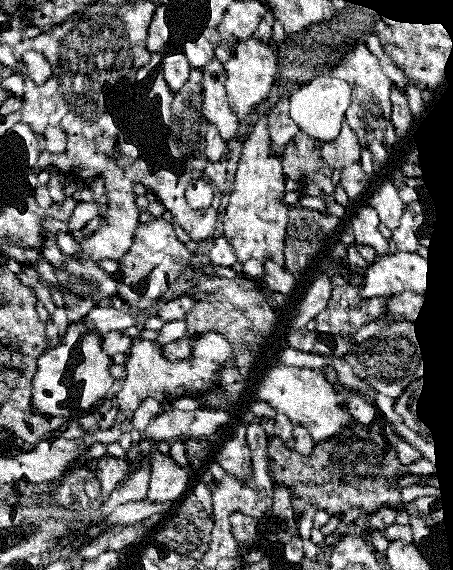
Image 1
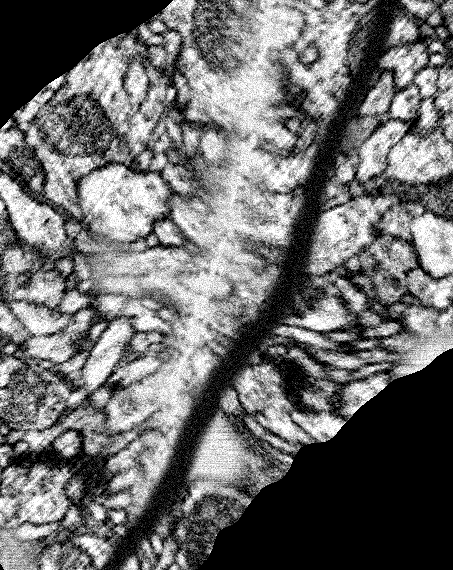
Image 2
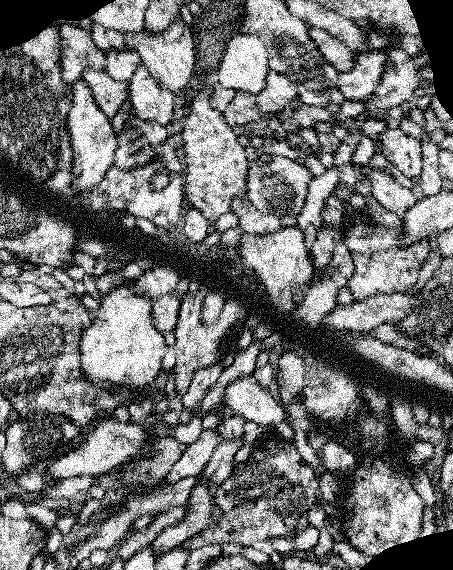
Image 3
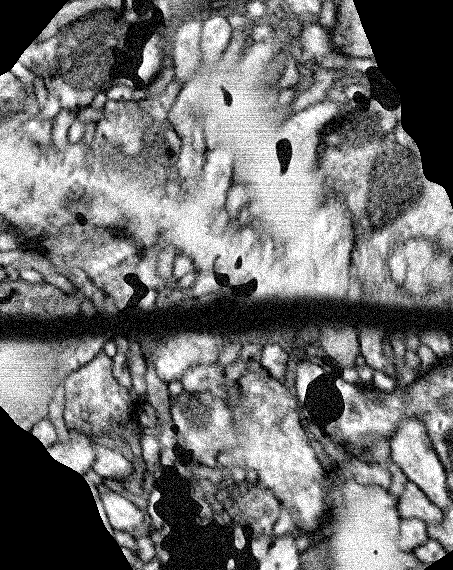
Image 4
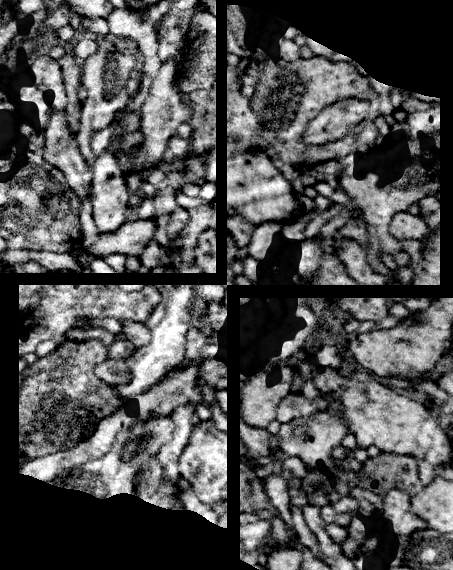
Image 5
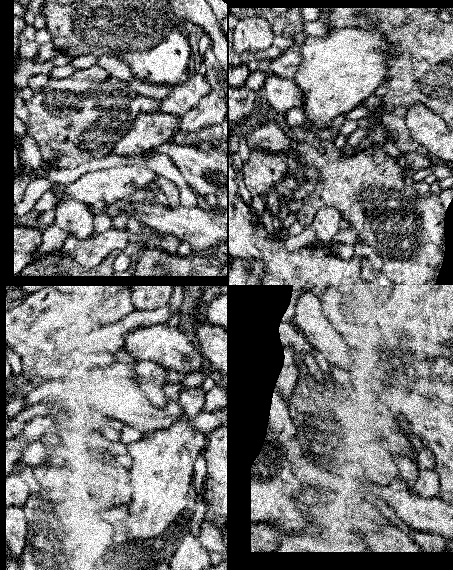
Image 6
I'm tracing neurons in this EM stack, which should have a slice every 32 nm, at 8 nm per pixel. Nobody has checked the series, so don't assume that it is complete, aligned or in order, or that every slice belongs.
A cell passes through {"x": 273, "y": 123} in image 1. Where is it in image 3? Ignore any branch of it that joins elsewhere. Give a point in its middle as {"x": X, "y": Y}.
{"x": 220, "y": 98}

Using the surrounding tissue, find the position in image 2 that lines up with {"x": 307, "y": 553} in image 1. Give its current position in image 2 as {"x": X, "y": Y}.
{"x": 80, "y": 510}

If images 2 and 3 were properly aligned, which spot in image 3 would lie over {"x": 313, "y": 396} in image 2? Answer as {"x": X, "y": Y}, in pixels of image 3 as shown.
{"x": 382, "y": 220}

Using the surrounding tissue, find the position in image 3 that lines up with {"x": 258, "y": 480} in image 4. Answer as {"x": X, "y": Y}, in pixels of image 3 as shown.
{"x": 238, "y": 133}

